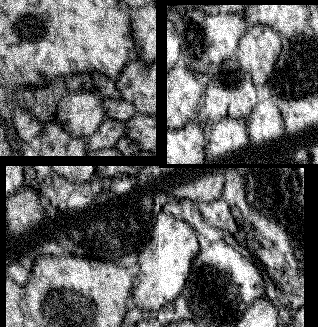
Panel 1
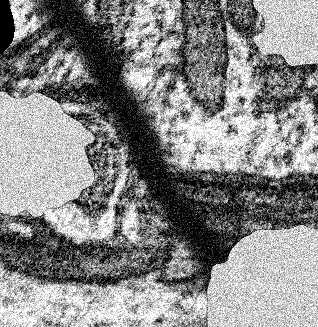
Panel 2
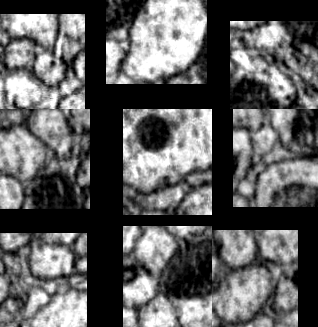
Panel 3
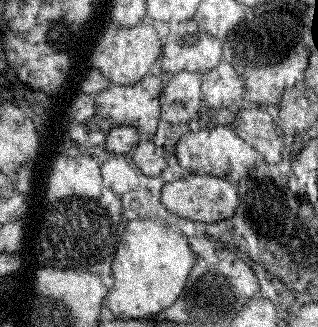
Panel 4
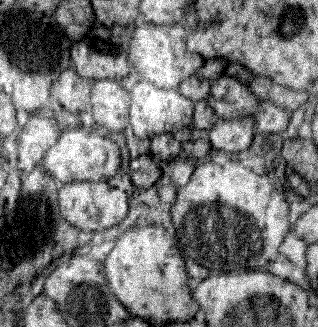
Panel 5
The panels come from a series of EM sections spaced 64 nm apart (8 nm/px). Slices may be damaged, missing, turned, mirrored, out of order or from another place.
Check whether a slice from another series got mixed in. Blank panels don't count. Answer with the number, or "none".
2

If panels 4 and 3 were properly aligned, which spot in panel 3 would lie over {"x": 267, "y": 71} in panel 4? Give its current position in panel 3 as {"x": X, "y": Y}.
{"x": 199, "y": 303}

